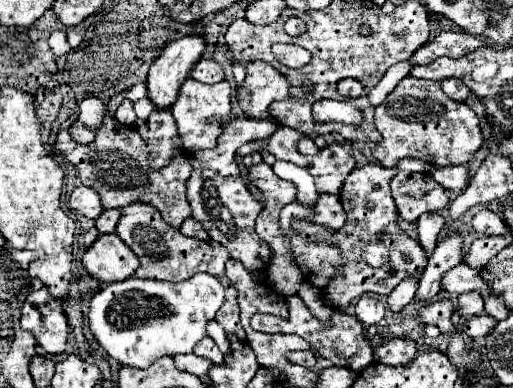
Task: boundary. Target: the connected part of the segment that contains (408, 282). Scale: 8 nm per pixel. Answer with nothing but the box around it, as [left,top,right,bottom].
[388,274,420,312]

